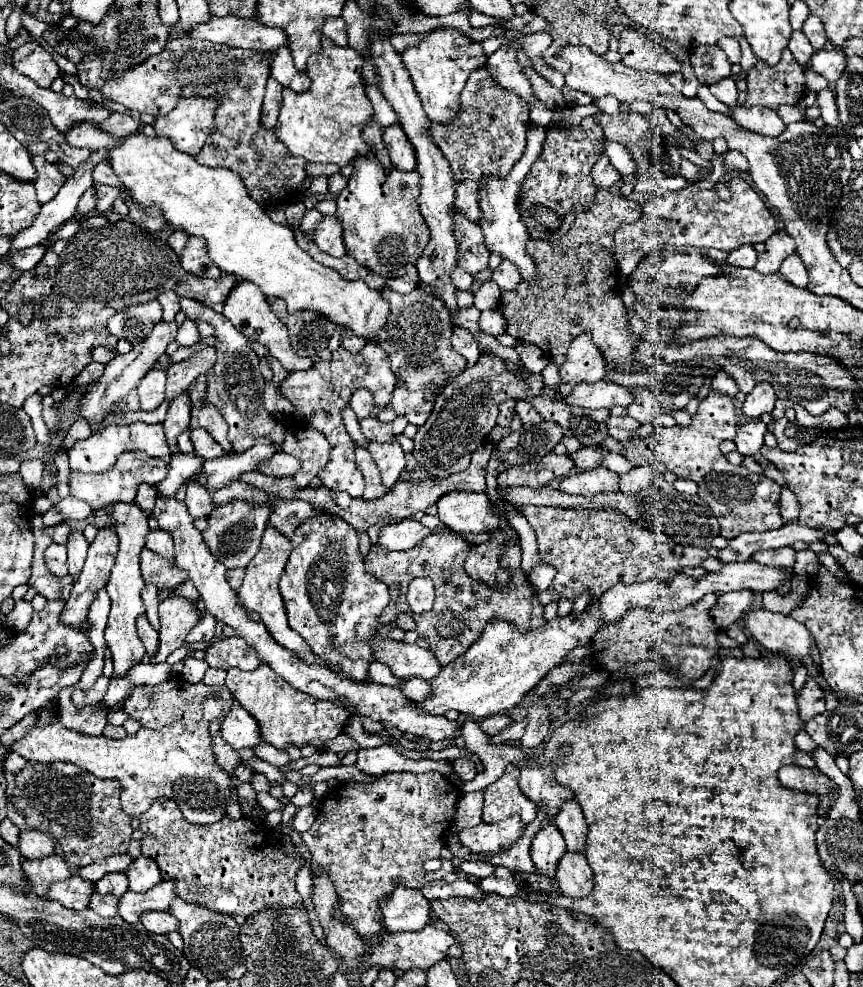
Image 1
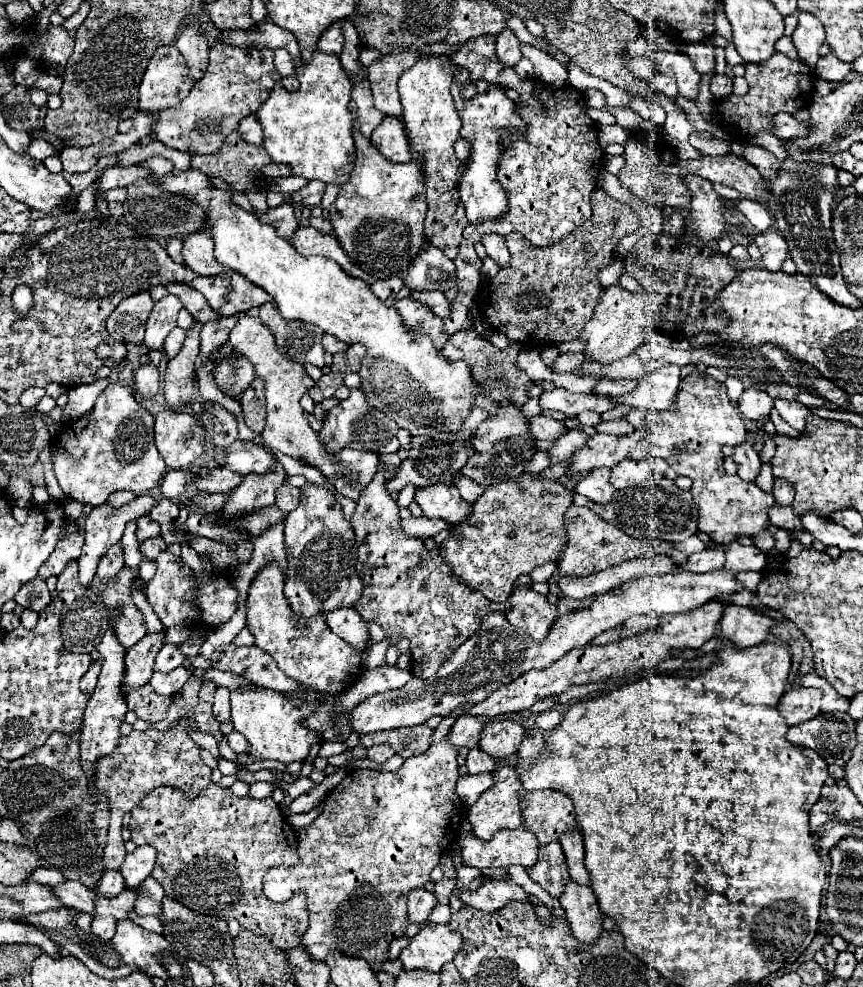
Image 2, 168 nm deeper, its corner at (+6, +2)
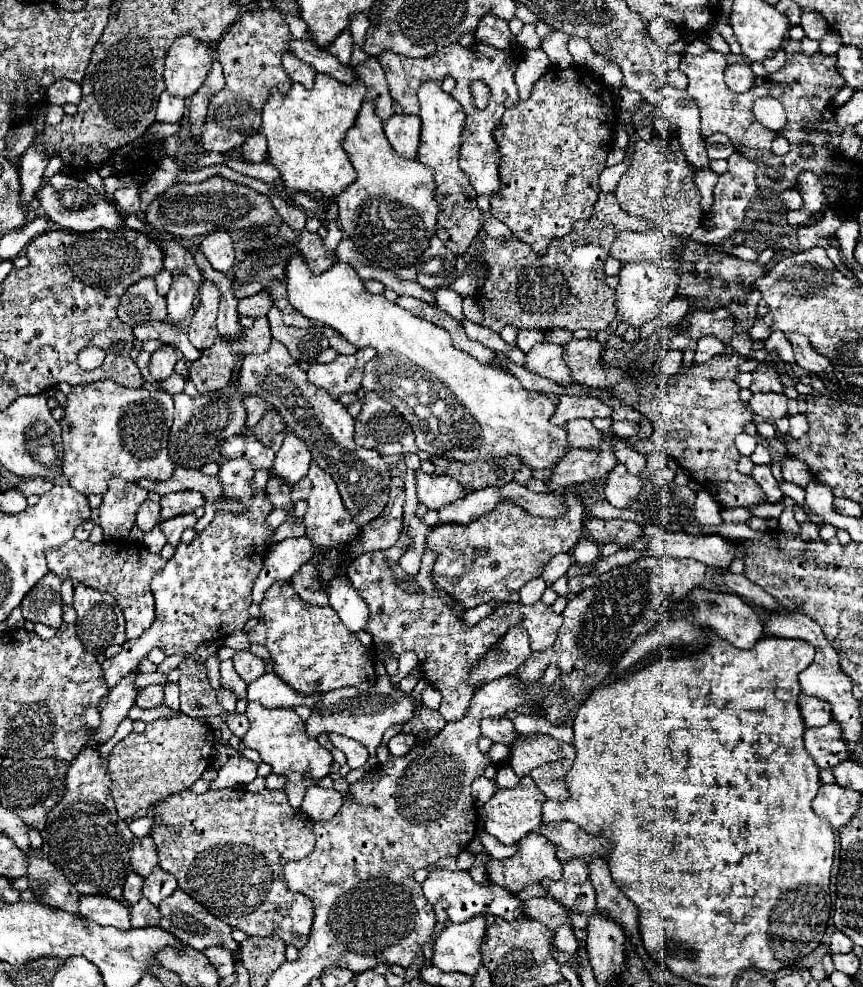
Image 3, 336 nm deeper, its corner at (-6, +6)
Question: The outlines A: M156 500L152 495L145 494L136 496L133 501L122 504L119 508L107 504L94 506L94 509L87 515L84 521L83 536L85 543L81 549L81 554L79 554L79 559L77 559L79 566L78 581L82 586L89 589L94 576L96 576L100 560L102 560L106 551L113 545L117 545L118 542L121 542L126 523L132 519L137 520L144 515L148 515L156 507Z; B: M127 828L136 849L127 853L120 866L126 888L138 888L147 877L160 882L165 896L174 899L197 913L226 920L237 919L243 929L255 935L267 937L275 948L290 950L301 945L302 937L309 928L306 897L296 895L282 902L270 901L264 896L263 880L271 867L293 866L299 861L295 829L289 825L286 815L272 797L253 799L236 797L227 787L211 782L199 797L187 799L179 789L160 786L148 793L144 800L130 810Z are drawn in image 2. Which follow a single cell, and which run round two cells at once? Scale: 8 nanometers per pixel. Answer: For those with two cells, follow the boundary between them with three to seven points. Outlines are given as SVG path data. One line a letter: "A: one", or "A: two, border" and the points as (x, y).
A: one
B: two, border (137, 846), (149, 844), (156, 852), (155, 863), (150, 873), (151, 876)

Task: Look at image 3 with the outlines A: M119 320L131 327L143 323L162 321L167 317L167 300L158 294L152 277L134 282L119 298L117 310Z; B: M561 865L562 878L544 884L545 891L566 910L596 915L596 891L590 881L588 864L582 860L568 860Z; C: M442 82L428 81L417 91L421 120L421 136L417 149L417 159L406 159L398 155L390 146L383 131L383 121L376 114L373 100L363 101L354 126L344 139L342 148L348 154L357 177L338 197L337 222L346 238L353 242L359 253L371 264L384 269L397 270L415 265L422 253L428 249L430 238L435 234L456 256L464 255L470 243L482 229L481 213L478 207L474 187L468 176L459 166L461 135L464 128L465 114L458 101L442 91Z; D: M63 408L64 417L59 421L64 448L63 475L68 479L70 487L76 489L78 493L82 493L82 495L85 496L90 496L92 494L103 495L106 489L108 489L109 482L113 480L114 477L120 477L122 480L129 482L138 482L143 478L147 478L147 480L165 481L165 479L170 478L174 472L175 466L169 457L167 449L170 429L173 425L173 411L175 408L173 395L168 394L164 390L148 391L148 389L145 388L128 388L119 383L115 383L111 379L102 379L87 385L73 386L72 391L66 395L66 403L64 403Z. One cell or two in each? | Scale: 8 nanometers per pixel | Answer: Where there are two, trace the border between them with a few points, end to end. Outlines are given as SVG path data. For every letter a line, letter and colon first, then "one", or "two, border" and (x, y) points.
A: one
B: one
C: two, border (417, 160), (426, 164), (432, 171), (434, 182), (433, 197), (438, 205), (435, 233)
D: one

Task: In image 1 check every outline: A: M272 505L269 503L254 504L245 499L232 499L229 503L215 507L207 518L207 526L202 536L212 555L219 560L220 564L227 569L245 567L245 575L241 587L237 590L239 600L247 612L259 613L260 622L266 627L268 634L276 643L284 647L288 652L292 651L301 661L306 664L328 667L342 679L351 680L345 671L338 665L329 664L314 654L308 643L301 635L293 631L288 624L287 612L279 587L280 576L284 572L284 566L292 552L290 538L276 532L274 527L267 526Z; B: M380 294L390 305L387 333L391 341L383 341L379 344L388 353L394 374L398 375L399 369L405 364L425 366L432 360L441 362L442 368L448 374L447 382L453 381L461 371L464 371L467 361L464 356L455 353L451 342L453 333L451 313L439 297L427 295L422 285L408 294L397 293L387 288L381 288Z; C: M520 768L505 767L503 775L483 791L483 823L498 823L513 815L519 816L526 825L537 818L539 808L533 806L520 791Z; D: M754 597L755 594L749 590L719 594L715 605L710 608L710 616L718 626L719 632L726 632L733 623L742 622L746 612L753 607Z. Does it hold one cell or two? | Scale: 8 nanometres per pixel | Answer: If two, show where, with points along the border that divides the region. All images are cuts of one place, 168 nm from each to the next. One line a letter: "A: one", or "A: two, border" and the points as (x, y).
A: two, border (266, 525), (261, 535), (258, 550), (245, 568)
B: one
C: one
D: one

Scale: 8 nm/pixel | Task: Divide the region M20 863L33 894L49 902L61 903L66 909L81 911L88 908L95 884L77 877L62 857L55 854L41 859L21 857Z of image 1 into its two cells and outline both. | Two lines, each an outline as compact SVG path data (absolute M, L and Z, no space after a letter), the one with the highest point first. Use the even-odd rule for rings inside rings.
M48 855L41 859L20 858L23 877L31 883L33 894L43 897L48 893L51 883L69 879L74 874L74 869L67 861L58 855Z
M74 873L69 879L51 883L43 898L49 902L61 903L70 910L81 911L88 908L89 896L95 890L95 884L80 879Z

